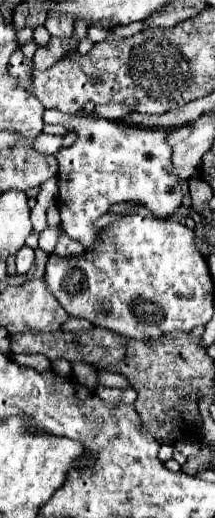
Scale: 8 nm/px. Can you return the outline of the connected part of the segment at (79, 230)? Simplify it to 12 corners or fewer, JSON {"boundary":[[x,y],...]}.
{"boundary":[[45,111],[63,231],[85,251],[117,203],[181,207],[167,129]]}

